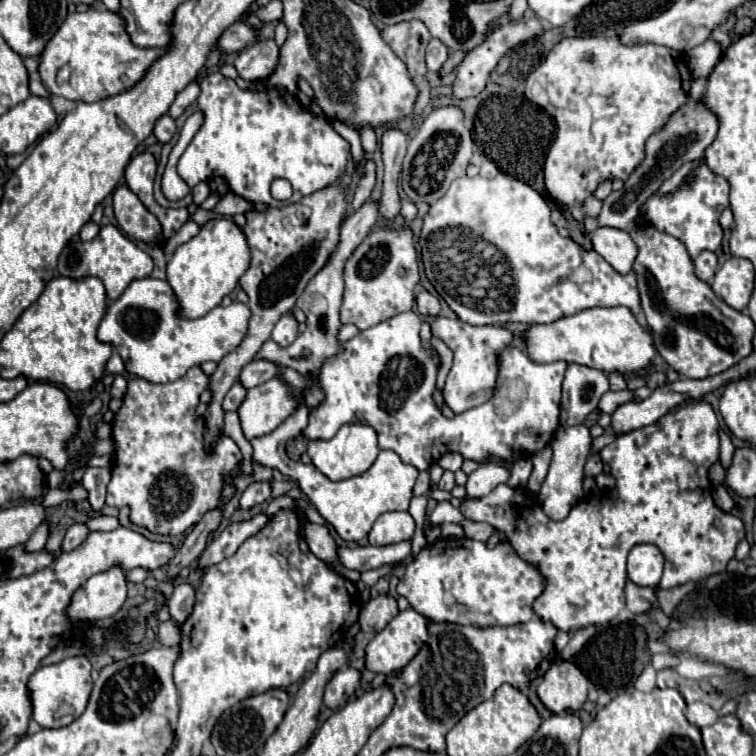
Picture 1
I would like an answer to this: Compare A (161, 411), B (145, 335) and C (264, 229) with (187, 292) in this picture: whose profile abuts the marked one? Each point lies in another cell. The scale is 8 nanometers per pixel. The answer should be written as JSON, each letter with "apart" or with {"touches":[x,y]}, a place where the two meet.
{"A":"apart","B":{"touches":[177,304]},"C":{"touches":[249,254]}}

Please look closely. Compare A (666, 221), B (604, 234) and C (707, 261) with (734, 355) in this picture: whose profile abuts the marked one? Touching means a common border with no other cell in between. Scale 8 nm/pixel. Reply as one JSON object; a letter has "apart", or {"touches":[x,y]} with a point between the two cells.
{"A":{"touches":[671,236]},"B":{"touches":[636,252]},"C":{"touches":[696,275]}}

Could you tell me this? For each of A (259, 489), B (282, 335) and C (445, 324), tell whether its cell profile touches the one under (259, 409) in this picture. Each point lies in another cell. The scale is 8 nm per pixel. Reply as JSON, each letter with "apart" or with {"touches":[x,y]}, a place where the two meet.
{"A":"apart","B":"apart","C":"apart"}

